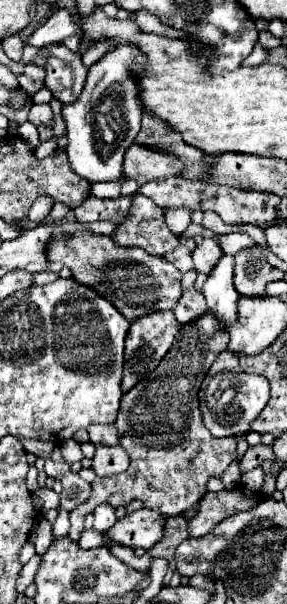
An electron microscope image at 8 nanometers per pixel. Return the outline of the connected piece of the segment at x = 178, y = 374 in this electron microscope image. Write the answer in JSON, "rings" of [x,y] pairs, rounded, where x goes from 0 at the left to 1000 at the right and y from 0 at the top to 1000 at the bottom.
{"rings":[[[725,513],[690,530],[641,536],[585,589],[571,589],[516,626],[425,656],[404,709],[418,715],[418,738],[453,755],[453,772],[425,785],[321,798],[314,825],[244,848],[237,891],[251,897],[272,897],[293,858],[362,831],[404,841],[439,838],[453,828],[495,828],[502,841],[544,844],[564,854],[620,854],[711,821],[732,791],[767,791],[801,765],[822,762],[822,722],[732,722],[690,675],[697,636],[753,583],[774,583],[794,570],[794,553],[767,536]]]}

